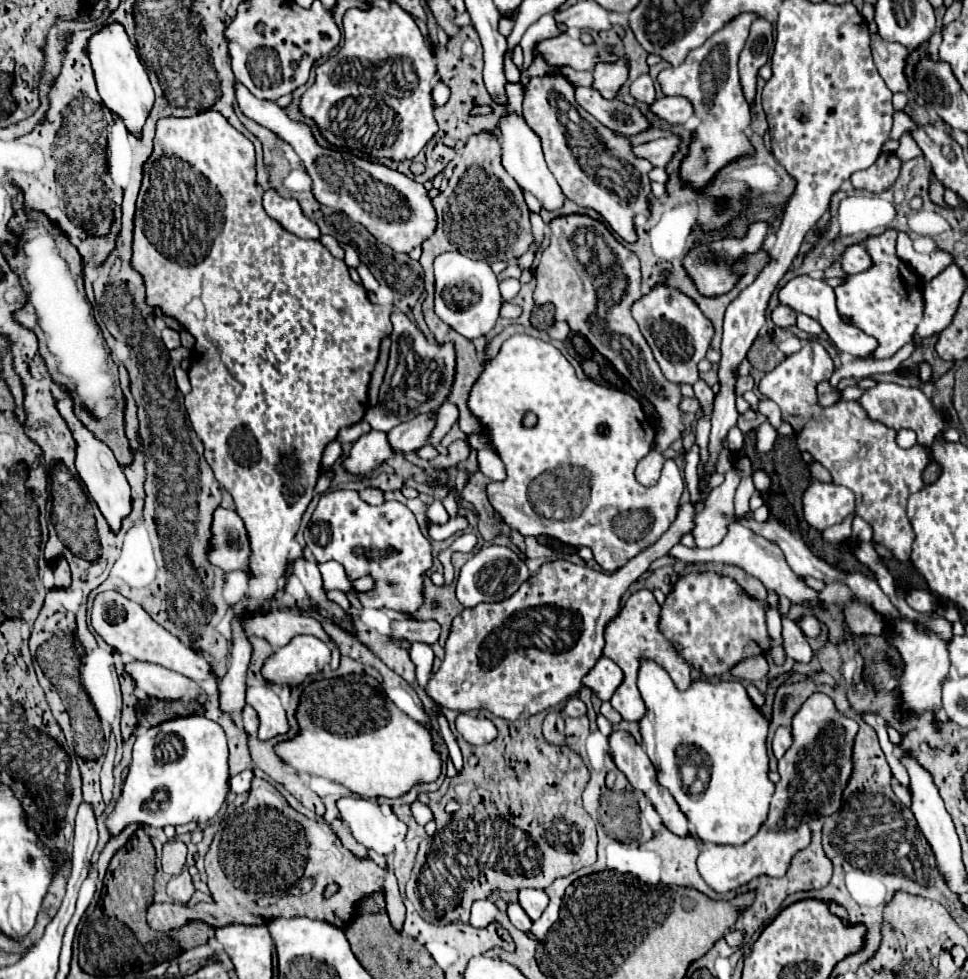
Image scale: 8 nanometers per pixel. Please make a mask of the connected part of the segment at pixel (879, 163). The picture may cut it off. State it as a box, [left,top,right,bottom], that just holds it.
[851,151,903,193]

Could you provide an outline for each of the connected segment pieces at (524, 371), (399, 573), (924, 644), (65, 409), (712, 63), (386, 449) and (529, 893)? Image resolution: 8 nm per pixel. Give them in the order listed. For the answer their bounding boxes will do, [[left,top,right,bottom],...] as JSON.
[[467,335,683,573],[305,491,431,613],[885,613,951,713],[51,385,131,533],[657,13,757,189],[341,431,393,477],[519,889,549,919]]

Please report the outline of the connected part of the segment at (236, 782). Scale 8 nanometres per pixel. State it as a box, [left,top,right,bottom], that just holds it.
[227,771,251,793]

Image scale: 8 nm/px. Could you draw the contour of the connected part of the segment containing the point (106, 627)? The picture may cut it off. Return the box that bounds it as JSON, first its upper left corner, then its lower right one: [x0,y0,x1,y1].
[89,591,211,683]

